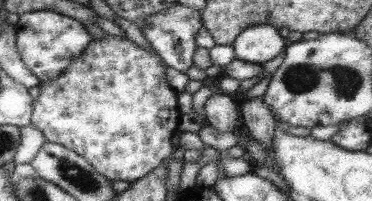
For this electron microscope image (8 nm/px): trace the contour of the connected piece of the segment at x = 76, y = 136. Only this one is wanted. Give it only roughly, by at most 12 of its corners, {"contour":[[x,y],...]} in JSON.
{"contour":[[92,40],[38,85],[29,126],[102,177],[164,163],[166,65]]}

